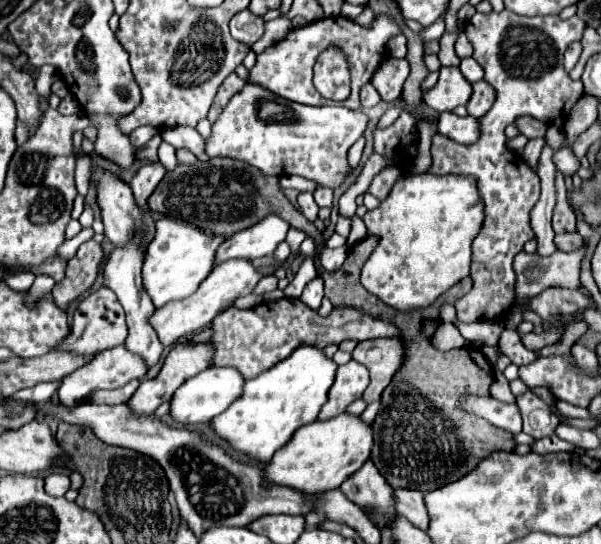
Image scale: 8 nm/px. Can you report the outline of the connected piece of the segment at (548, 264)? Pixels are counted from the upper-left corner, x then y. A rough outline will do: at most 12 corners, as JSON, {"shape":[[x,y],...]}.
{"shape":[[585,248],[515,256],[515,302],[551,284],[579,286]]}

